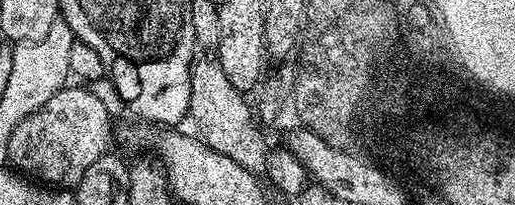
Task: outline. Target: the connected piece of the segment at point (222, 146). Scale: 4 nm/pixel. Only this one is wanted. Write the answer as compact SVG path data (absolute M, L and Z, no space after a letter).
M196 59L192 63L191 93L189 94L187 111L189 113L189 120L195 123L196 130L194 129L194 131L197 133L198 139L202 140L208 148L211 148L217 154L221 154L225 158L237 162L237 166L259 170L266 165L269 152L268 149L263 149L262 138L251 129L251 108L243 100L246 100L244 93L238 92L233 86L233 82L229 82L227 72L221 68L218 59Z

